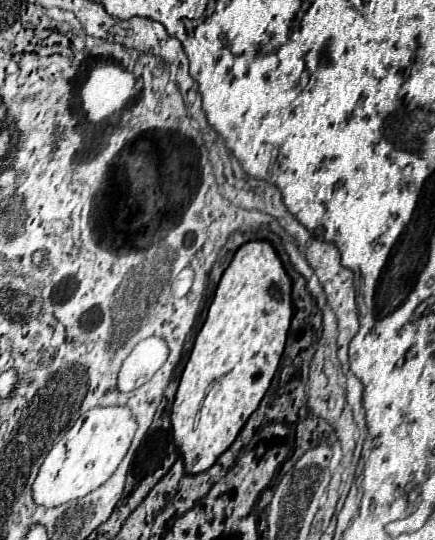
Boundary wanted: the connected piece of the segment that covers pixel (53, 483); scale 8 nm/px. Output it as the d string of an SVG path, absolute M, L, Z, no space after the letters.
M96 407L84 413L44 459L32 485L34 503L42 507L58 507L98 489L124 459L134 431L136 421L128 407Z

